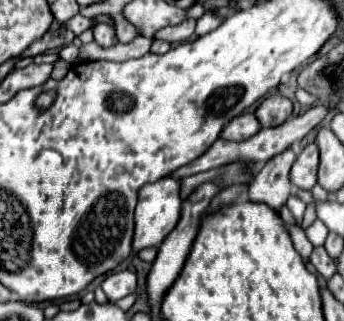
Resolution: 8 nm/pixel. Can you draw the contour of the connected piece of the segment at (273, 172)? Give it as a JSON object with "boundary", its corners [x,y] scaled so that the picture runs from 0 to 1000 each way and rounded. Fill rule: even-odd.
{"boundary":[[[849,464],[820,477],[820,489],[767,508],[767,520],[738,545],[721,589],[721,620],[738,632],[767,632],[802,664],[831,639],[831,620],[849,595],[837,564],[837,533],[860,483]]]}

